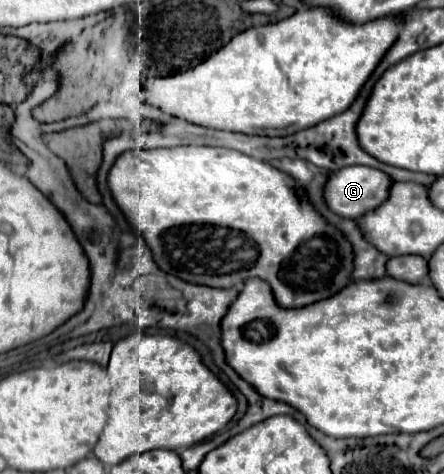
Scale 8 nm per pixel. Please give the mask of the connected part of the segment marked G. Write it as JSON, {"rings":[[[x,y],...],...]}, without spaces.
{"rings":[[[343,167],[337,173],[331,173],[329,183],[325,185],[325,199],[327,199],[327,205],[331,207],[333,213],[337,213],[341,217],[349,217],[349,219],[359,219],[367,211],[373,211],[387,201],[391,185],[393,185],[393,179],[379,169]]]}

